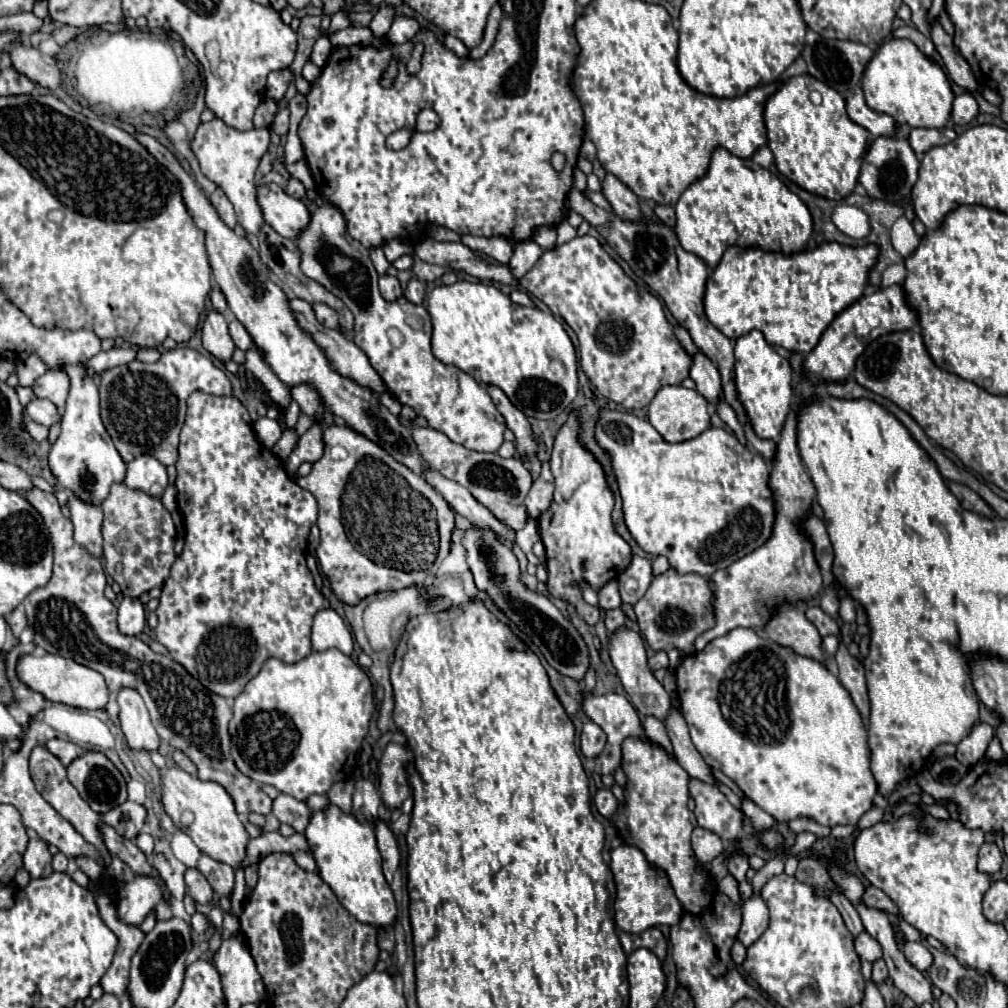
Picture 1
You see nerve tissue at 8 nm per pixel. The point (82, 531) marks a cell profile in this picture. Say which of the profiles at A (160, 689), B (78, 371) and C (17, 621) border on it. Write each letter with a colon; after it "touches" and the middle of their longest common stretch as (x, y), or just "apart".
A: touches (79, 544)
B: touches (83, 500)
C: apart

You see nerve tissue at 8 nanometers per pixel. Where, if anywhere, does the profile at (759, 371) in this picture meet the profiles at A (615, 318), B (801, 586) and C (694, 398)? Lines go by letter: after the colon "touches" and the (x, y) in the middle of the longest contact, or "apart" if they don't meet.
A: apart
B: touches (782, 427)
C: apart

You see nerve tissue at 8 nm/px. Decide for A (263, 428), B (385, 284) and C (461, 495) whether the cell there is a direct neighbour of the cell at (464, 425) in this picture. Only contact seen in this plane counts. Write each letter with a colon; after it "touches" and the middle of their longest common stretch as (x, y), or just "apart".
A: apart
B: touches (382, 295)
C: apart

